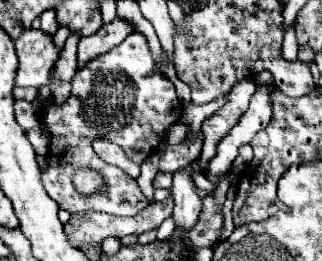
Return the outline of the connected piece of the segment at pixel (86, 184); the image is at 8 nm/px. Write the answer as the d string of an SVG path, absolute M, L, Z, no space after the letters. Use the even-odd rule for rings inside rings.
M80 168L74 176L74 185L85 196L98 192L104 184L101 175L91 168Z

